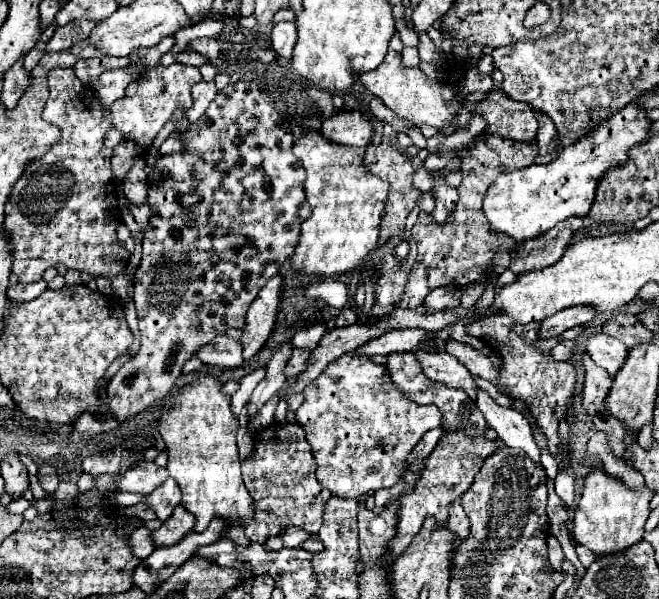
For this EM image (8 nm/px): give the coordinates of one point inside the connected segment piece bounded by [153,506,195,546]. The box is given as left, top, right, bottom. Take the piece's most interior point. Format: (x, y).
(181, 523)

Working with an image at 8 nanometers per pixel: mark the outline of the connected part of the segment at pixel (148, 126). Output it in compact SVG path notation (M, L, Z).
M171 64L167 68L157 66L155 70L149 70L147 78L143 82L131 82L125 90L125 96L115 100L111 106L111 122L113 126L125 136L125 140L137 142L139 146L147 148L153 144L155 136L159 134L159 130L173 120L173 112L177 108L181 108L183 112L187 112L187 108L191 108L193 100L191 100L191 86L195 82L201 80L199 78L189 78L189 72L197 72L197 68L191 66L183 66L183 64Z

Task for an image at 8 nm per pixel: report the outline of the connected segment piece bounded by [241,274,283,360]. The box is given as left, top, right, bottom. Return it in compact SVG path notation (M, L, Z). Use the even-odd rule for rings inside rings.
M273 276L259 292L255 302L251 304L247 312L247 326L241 336L243 344L243 358L253 358L271 338L277 314L279 314L279 302L283 296L283 276Z

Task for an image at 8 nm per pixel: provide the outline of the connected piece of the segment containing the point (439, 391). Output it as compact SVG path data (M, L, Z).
M413 352L389 354L389 356L387 356L387 370L391 372L391 378L395 380L395 384L399 386L399 390L401 390L403 394L407 394L407 398L411 398L411 400L417 402L417 404L435 404L435 406L443 412L443 430L445 430L445 432L449 432L449 430L453 432L453 430L457 430L457 428L463 426L463 422L461 422L461 420L463 420L461 406L467 404L467 394L465 394L463 390L447 388L445 384L439 384L439 382L429 380L429 378L423 374L423 370L421 370L421 366L419 366L419 362L417 362L417 358L415 358Z

